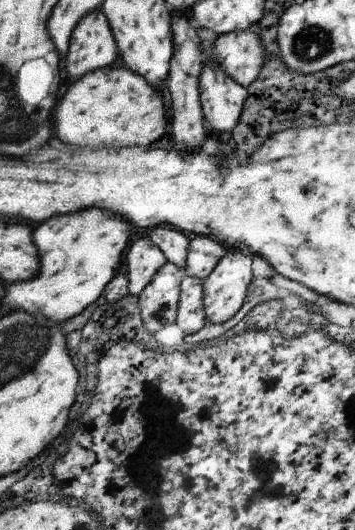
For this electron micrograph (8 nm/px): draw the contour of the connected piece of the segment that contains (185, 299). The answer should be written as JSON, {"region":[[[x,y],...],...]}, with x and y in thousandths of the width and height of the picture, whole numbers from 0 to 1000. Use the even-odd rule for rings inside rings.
{"region":[[[518,521],[507,536],[507,577],[496,592],[496,615],[518,630],[546,630],[580,615],[575,577],[569,577],[569,528]]]}

